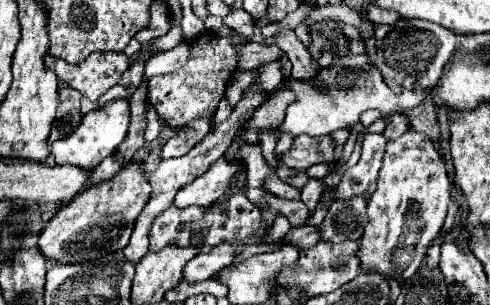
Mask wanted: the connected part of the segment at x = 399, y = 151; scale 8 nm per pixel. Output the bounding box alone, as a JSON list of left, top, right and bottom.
[358,130,452,280]

